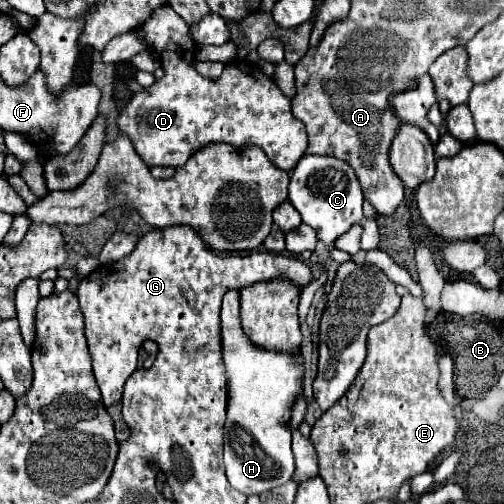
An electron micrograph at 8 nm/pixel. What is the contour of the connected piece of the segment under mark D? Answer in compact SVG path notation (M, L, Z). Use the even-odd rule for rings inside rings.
M169 5L155 9L155 13L141 25L141 29L149 45L159 55L163 55L161 59L165 75L161 81L155 81L151 87L133 95L129 105L117 117L117 125L125 135L129 135L147 167L181 167L195 151L203 149L213 141L221 141L233 145L235 149L245 145L257 145L265 151L265 155L275 167L283 171L295 169L297 161L305 155L307 149L305 125L291 115L291 101L281 93L281 89L271 81L271 77L267 77L257 65L249 63L241 63L241 67L227 65L219 79L201 77L191 65L195 57L195 43L189 39L189 25Z

